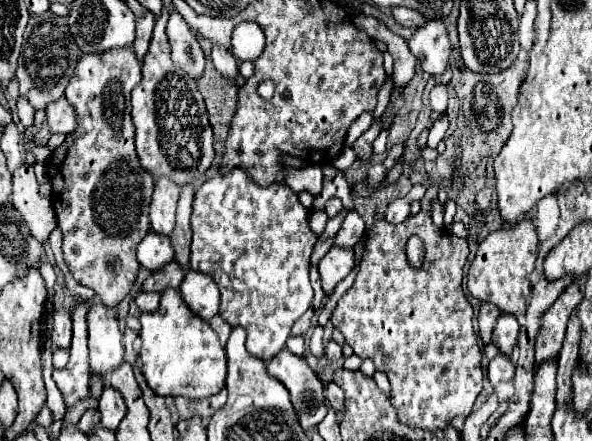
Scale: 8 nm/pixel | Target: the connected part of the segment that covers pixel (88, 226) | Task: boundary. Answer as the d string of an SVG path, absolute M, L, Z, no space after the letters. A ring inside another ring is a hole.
M122 47L122 49L114 49L114 51L102 51L102 53L88 53L84 55L78 65L76 71L66 87L66 99L76 107L76 115L78 115L78 129L74 133L68 135L68 139L64 141L64 145L60 149L54 151L50 163L48 163L48 171L50 171L50 183L52 183L52 203L54 203L54 211L58 217L58 227L64 233L64 259L70 265L70 271L74 275L74 279L78 279L82 285L94 289L96 297L106 303L108 307L116 307L132 289L140 263L136 261L136 247L142 241L142 237L148 233L150 223L148 223L148 207L150 207L150 199L152 199L152 189L154 189L154 179L152 175L148 175L148 171L142 169L142 165L138 163L138 155L134 149L134 123L132 123L132 115L130 115L130 93L132 89L140 83L140 61L134 55L132 47Z

